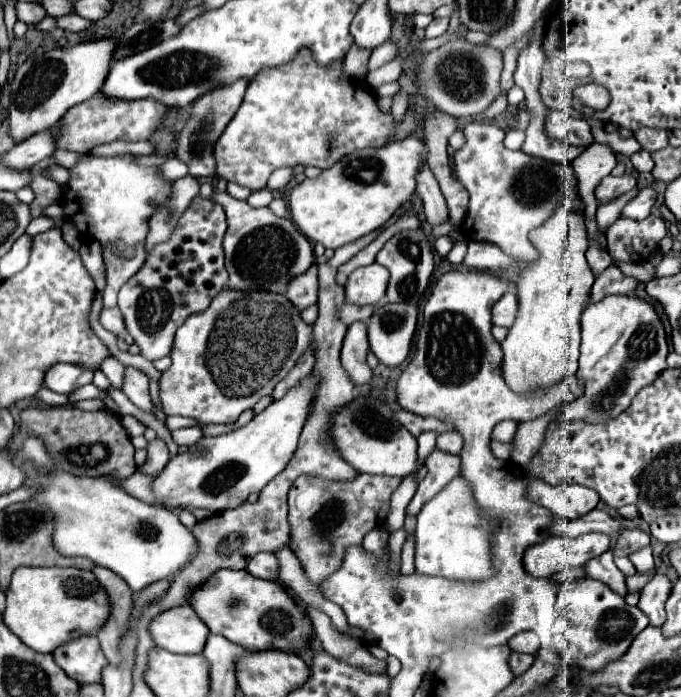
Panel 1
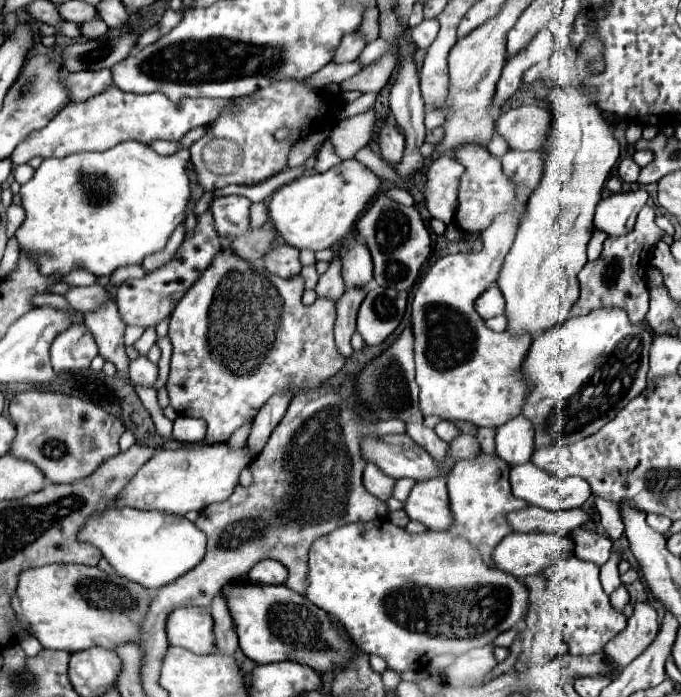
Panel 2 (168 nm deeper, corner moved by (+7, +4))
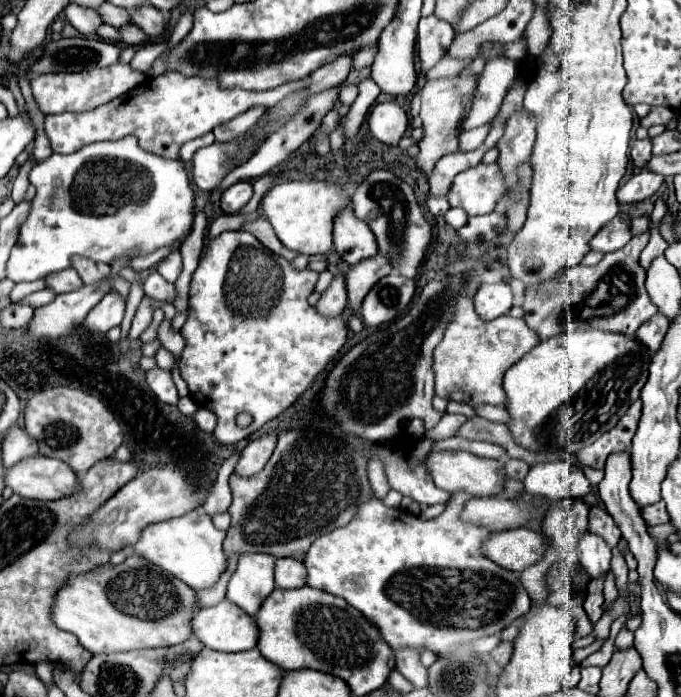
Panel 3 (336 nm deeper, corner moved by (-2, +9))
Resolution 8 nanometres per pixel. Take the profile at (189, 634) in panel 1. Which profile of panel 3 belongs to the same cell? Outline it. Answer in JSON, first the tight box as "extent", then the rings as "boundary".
{"extent":[192,598,258,652],"boundary":[[[228,598],[212,608],[198,610],[192,628],[194,636],[210,650],[242,652],[258,644],[258,626],[254,618]]]}

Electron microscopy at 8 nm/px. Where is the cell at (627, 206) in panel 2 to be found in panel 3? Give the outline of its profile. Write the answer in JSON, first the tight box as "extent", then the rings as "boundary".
{"extent":[590,214,630,254],"boundary":[[[620,214],[610,220],[592,240],[590,240],[590,250],[598,250],[602,254],[614,252],[618,248],[622,248],[626,242],[630,240],[630,232],[626,230],[626,218],[622,218]]]}

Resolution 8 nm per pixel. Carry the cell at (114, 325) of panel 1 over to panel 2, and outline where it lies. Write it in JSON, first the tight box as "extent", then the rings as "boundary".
{"extent":[65,285,109,313],"boundary":[[[101,285],[91,287],[71,287],[71,291],[65,295],[65,299],[71,303],[73,309],[81,313],[93,313],[97,307],[103,307],[109,299],[109,293]]]}

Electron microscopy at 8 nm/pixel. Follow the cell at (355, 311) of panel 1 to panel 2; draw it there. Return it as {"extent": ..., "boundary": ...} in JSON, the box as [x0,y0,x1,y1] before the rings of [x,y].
{"extent":[167,249,345,441],"boundary":[[[223,249],[209,271],[183,295],[169,319],[169,339],[173,345],[171,373],[167,393],[171,407],[179,415],[197,417],[207,423],[209,441],[227,441],[247,419],[253,419],[261,405],[277,391],[315,387],[333,377],[345,363],[337,355],[333,341],[333,323],[337,317],[337,301],[317,299],[311,307],[301,303],[303,279],[277,279],[267,269],[257,271],[237,259],[229,249]]]}

